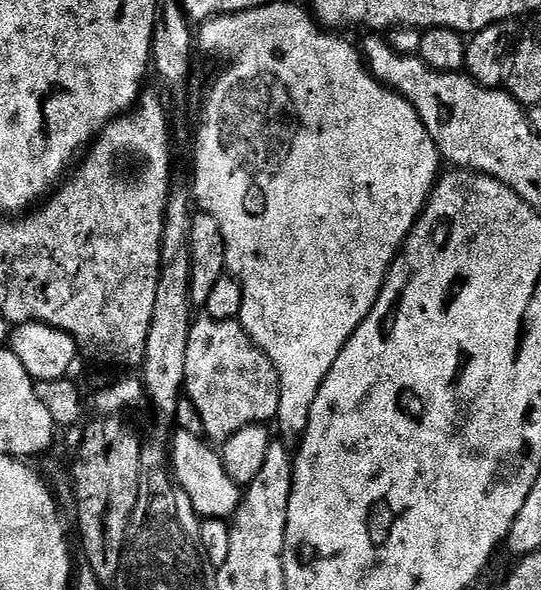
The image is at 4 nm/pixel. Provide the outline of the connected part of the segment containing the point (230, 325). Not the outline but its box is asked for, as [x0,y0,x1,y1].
[185,317,281,441]

